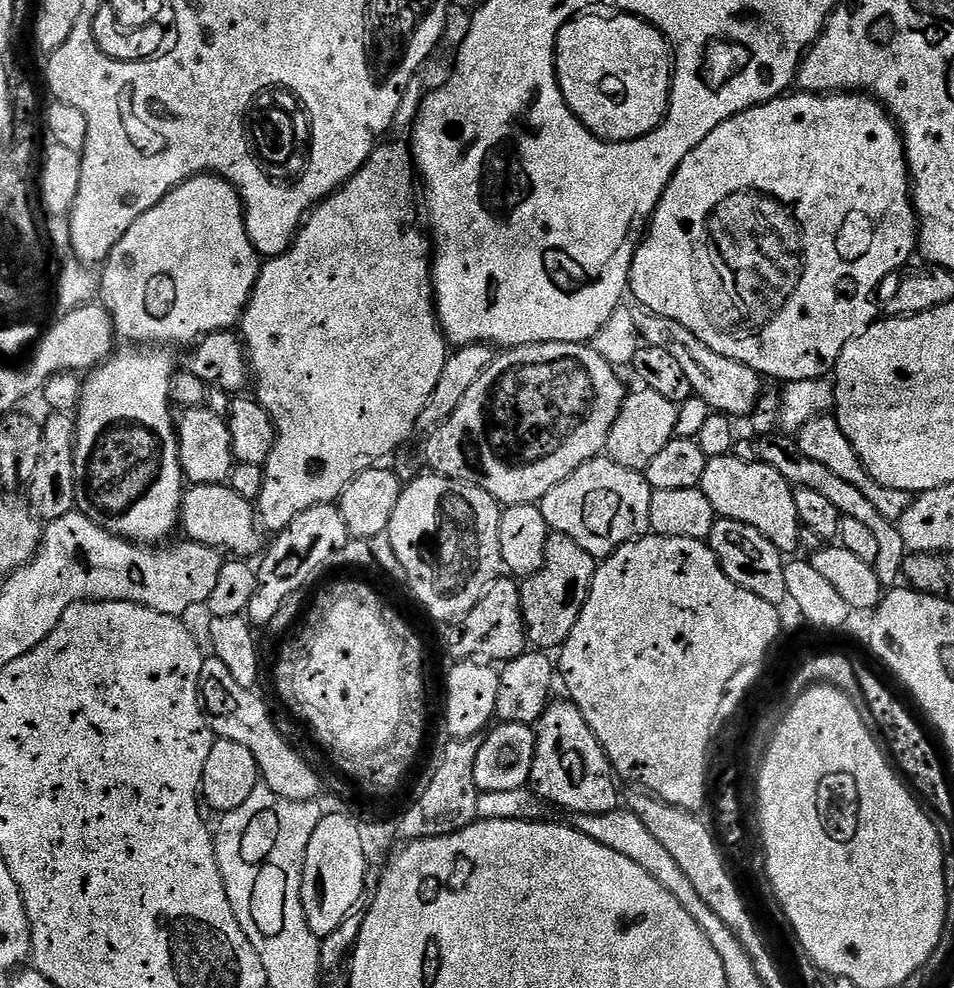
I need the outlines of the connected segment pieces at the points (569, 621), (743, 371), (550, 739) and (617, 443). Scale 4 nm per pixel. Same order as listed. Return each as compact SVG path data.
M549 531L543 566L520 584L524 628L533 649L556 650L566 642L566 638L570 638L570 630L574 630L588 601L597 567L597 557L582 550L574 538Z
M636 304L632 308L632 313L634 326L638 326L641 341L649 348L657 347L666 350L666 353L682 366L683 373L690 380L693 393L702 397L713 413L723 414L729 418L751 417L762 395L760 373L730 358L722 358L722 354L714 354L714 350L710 350L706 342L694 338L694 334L690 334L690 330L682 326L682 322L670 322L670 318L662 318L646 310L646 306L641 304Z
M567 698L553 699L542 714L536 729L536 753L534 770L530 781L531 791L541 801L557 804L565 808L568 814L593 816L617 811L620 796L616 793L617 777L612 764L604 753L604 747L590 730L586 718L578 706Z
M641 387L640 392L629 391L624 397L614 420L614 426L608 435L606 449L607 459L618 462L618 466L626 466L635 472L644 472L654 457L667 446L669 442L677 439L678 405L667 398L662 398L655 390Z

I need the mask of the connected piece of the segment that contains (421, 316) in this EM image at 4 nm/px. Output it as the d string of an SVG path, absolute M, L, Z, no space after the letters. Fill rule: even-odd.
M389 142L381 143L370 154L367 160L357 172L352 175L344 187L332 193L332 195L320 201L306 217L306 223L301 227L300 231L296 234L296 239L292 241L291 248L282 256L274 256L263 261L260 277L256 283L256 289L252 291L250 302L244 311L244 317L240 319L238 325L239 335L242 337L246 355L250 365L250 376L254 381L254 388L256 384L256 392L254 392L254 399L263 406L268 412L268 417L271 418L272 424L276 427L276 445L270 450L268 460L262 465L264 470L264 481L262 482L262 494L258 501L258 520L265 529L270 530L269 533L275 534L283 530L286 526L290 526L290 522L294 522L294 518L298 518L298 514L302 514L302 510L310 510L310 506L318 506L319 504L330 504L339 501L341 494L346 490L346 486L350 486L350 482L354 482L354 478L358 474L362 474L367 468L375 468L387 456L392 456L408 439L411 438L415 432L418 432L418 425L422 418L422 410L426 410L426 402L430 402L430 394L434 394L434 386L438 386L438 378L442 378L442 369L446 367L450 355L450 345L448 337L444 335L444 331L440 329L440 319L436 317L436 301L434 299L434 285L432 283L432 266L434 248L430 243L429 237L424 236L415 228L416 216L412 211L416 208L416 188L412 183L417 183L418 173L412 162L412 154L407 143L404 144L388 144Z

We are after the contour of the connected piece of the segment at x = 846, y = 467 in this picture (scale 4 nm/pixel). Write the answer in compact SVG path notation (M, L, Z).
M825 414L817 416L800 428L796 434L796 441L802 454L806 454L808 458L819 462L822 466L829 468L833 471L838 478L843 479L849 483L850 486L855 486L881 514L882 518L886 518L892 523L899 523L903 514L909 510L913 505L915 495L904 490L894 490L892 487L882 486L871 478L870 474L862 465L861 459L858 458L857 452L851 446L849 439L842 432L842 428L838 426L837 420L833 415Z

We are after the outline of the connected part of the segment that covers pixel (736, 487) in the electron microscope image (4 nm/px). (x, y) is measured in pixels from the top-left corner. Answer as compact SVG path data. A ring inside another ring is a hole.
M736 454L711 457L702 470L700 492L710 498L717 517L754 526L781 554L796 554L800 548L802 525L798 506L794 506L794 488L774 466L766 466L751 459L739 460ZM792 552L792 553L788 553Z

